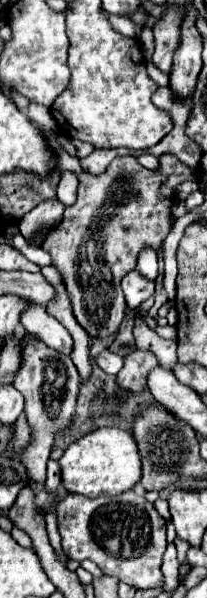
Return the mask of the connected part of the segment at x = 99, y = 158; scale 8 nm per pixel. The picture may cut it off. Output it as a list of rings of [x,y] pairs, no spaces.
[[[126,148],[95,149],[95,152],[93,152],[91,156],[87,156],[87,158],[83,158],[83,160],[81,160],[81,166],[85,166],[85,168],[87,168],[87,172],[91,172],[91,174],[103,174],[103,172],[105,172],[105,168],[111,164],[111,160],[113,160],[113,158],[129,154],[137,158],[137,156],[141,156],[141,154],[143,154],[143,151],[134,151]]]

